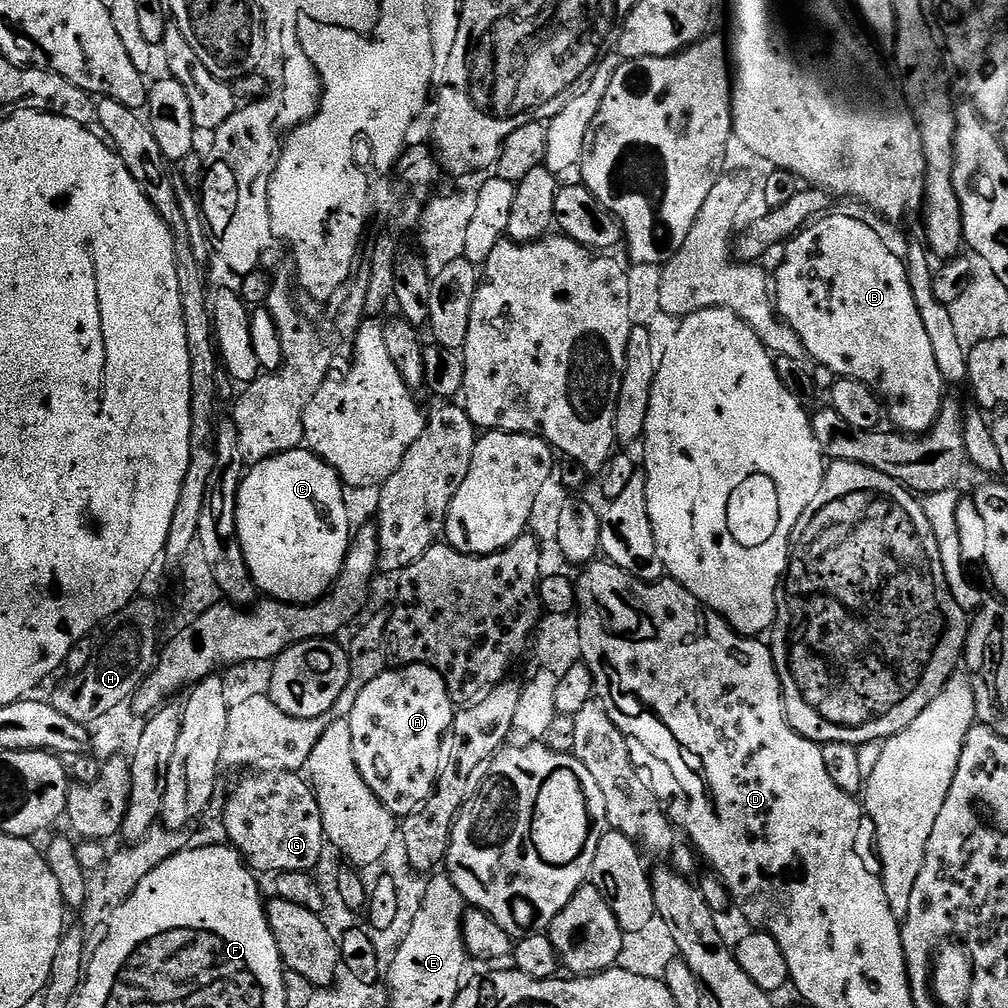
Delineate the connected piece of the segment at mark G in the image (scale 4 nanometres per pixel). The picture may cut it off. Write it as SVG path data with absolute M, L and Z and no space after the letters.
M273 771L272 780L248 776L224 804L224 832L227 843L240 853L253 873L309 872L324 856L326 837L322 810L311 783L303 775Z

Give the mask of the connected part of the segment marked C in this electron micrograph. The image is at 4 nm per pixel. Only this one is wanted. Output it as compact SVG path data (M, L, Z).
M304 446L266 458L260 464L251 465L245 471L243 480L240 481L240 488L237 490L237 534L242 546L242 554L246 558L246 566L252 575L252 580L265 597L273 600L283 600L286 604L311 604L319 600L335 584L344 565L344 559L348 553L348 545L351 544L354 535L354 524L348 521L348 508L344 505L344 492L346 493L346 488L340 479L340 475L322 457L315 456L311 450Z

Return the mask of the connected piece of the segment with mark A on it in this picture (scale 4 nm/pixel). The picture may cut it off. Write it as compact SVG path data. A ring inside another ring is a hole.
M414 664L404 667L393 667L386 670L382 674L378 674L378 678L374 678L374 682L369 682L362 694L358 694L358 699L354 701L354 710L350 710L347 721L350 726L350 739L354 742L354 762L358 766L358 774L362 774L362 778L366 782L366 786L370 786L370 790L374 790L374 794L378 798L378 802L382 802L382 806L386 806L386 810L390 810L393 816L403 818L413 815L427 804L428 799L432 796L432 791L436 789L436 783L440 781L440 770L442 767L442 757L446 752L446 737L452 730L452 717L454 715L454 705L451 696L447 690L447 682L442 674L430 665Z

